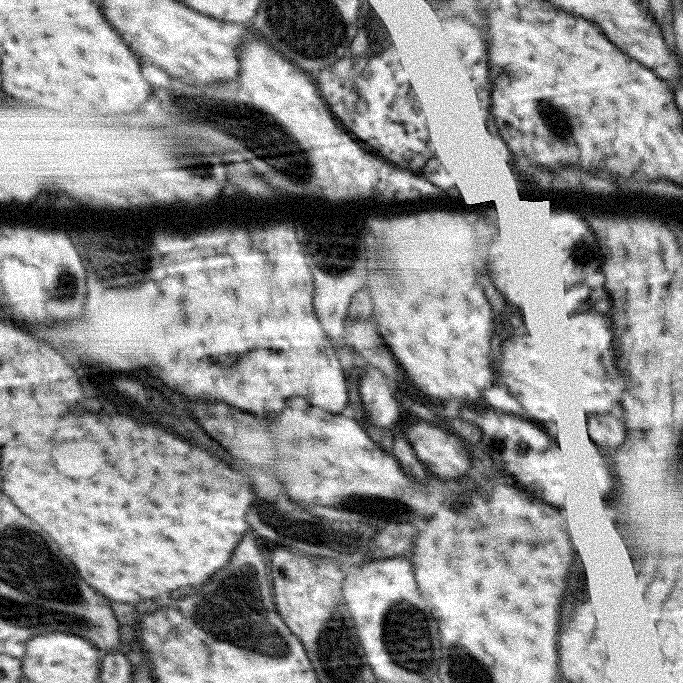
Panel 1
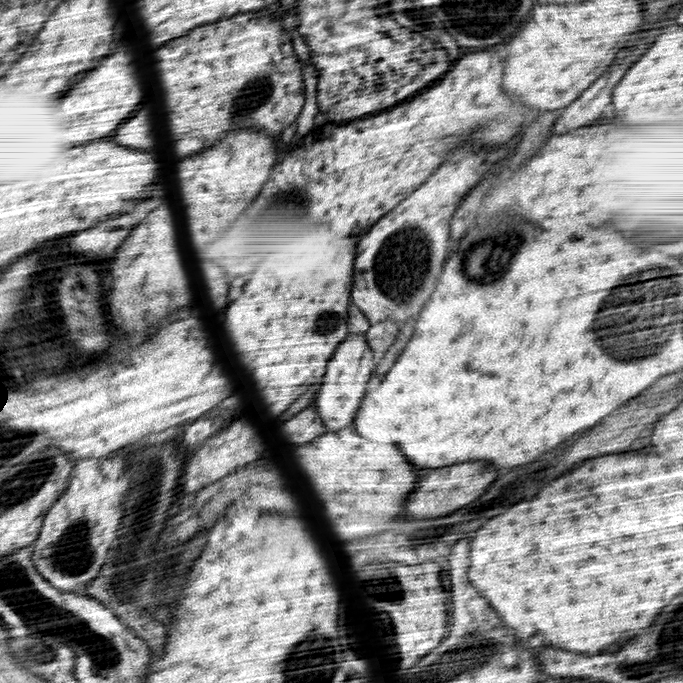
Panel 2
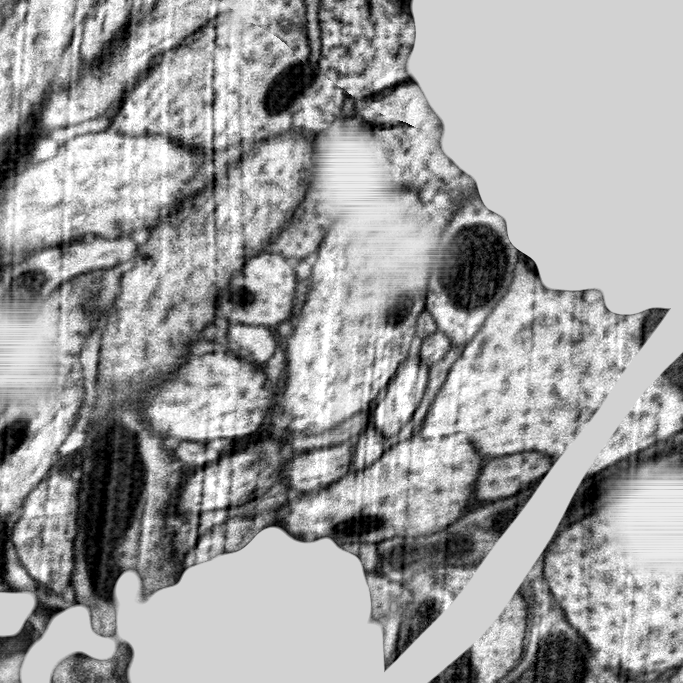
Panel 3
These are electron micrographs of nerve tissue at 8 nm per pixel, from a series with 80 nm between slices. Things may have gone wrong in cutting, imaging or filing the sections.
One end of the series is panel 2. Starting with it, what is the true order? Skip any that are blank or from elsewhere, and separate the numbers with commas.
2, 3, 1

